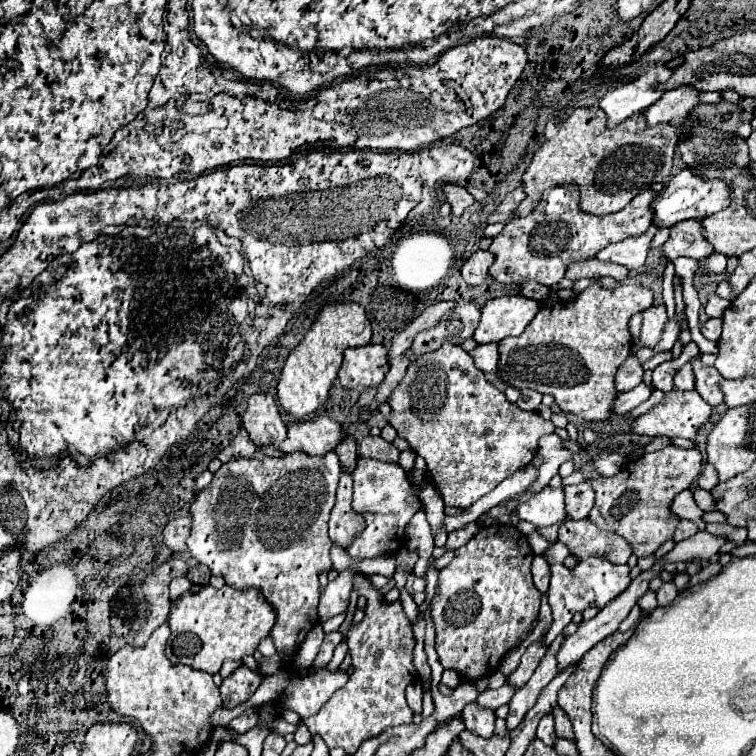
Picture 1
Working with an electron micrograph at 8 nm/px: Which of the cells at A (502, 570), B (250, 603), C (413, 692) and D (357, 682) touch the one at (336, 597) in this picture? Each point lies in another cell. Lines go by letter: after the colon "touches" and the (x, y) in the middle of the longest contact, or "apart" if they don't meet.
A: apart
B: apart
C: apart
D: touches (352, 579)

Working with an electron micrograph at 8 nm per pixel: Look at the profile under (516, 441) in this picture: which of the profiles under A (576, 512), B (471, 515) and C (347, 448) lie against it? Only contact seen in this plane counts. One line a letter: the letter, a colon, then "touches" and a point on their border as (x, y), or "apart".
A: apart
B: touches (496, 486)
C: apart

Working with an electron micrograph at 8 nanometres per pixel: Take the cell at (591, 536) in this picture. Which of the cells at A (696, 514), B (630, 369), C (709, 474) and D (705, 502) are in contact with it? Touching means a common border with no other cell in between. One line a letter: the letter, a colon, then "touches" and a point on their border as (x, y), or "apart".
A: apart
B: apart
C: apart
D: apart

